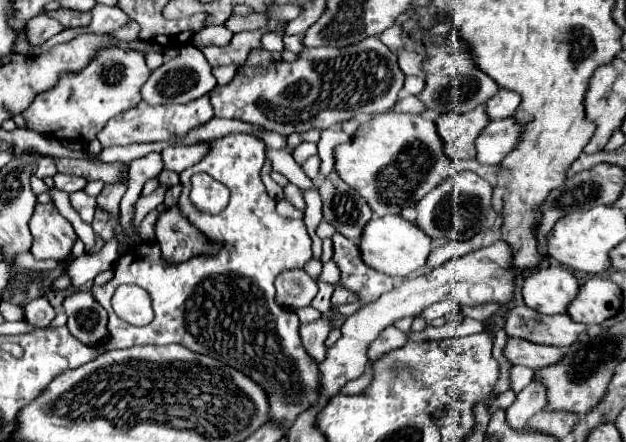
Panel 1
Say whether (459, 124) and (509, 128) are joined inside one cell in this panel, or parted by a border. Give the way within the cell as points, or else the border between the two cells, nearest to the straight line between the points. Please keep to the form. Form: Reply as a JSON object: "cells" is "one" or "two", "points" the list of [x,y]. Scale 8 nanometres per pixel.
{"cells":"two","points":[[475,160],[477,157],[476,139],[482,134],[482,131],[485,131],[486,127],[490,126],[493,120]]}

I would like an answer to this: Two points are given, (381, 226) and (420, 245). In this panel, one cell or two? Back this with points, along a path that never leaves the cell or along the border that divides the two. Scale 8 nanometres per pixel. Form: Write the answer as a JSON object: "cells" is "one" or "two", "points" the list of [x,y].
{"cells":"one","points":[[401,236]]}

